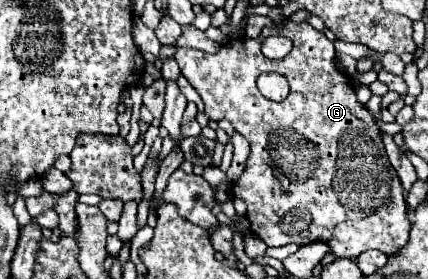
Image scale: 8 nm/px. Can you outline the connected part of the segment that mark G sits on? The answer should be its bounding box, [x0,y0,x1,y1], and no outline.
[174,21,410,259]

